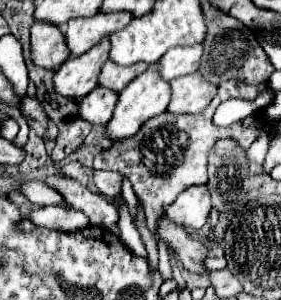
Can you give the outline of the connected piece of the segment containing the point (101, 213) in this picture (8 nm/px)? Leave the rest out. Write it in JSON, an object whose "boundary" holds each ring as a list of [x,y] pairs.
{"boundary":[[[48,175],[46,177],[46,185],[54,187],[58,193],[62,193],[66,197],[66,201],[82,211],[84,215],[88,215],[92,225],[100,225],[100,227],[112,227],[118,223],[118,211],[116,207],[102,195],[88,191],[84,185],[80,185],[78,181],[70,179],[70,177],[60,177],[60,175]]]}

